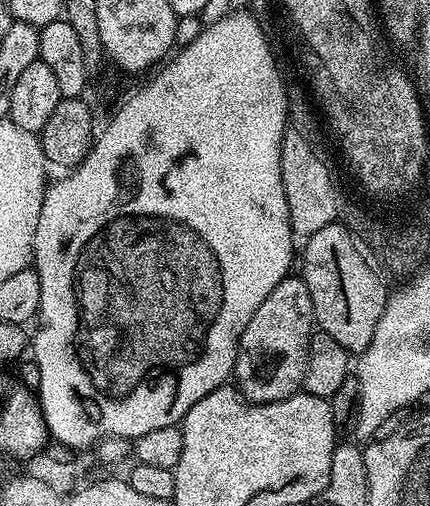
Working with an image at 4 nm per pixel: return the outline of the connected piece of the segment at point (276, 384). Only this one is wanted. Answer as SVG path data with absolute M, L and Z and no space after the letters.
M289 273L285 279L278 281L278 285L274 285L274 289L270 289L270 297L266 297L266 301L254 309L254 317L250 317L250 325L246 325L242 333L236 350L237 368L232 374L235 384L242 387L246 381L243 373L244 359L248 363L256 363L260 355L264 355L265 361L273 363L273 367L264 371L263 402L272 403L275 399L286 399L289 395L297 394L304 386L306 361L313 334L310 289L306 289L306 281L299 274Z

